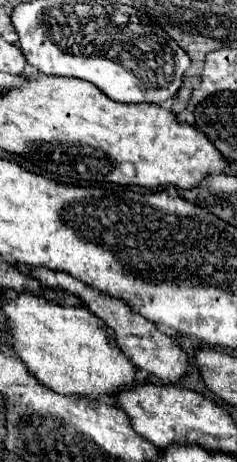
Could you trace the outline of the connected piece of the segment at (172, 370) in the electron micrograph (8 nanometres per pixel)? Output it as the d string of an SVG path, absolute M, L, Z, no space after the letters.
M28 267L26 273L30 277L36 277L40 281L40 285L44 285L44 287L60 287L60 289L76 295L84 307L88 307L96 317L100 317L108 325L108 329L114 331L116 345L140 371L156 375L164 383L178 383L188 373L188 357L178 347L178 343L170 335L158 331L154 323L140 317L140 313L128 309L128 305L124 305L124 301L108 297L106 293L100 293L100 291L92 289L90 285L84 285L82 281L68 277L68 273L60 273L60 271L52 271L52 269L44 269L44 267Z

